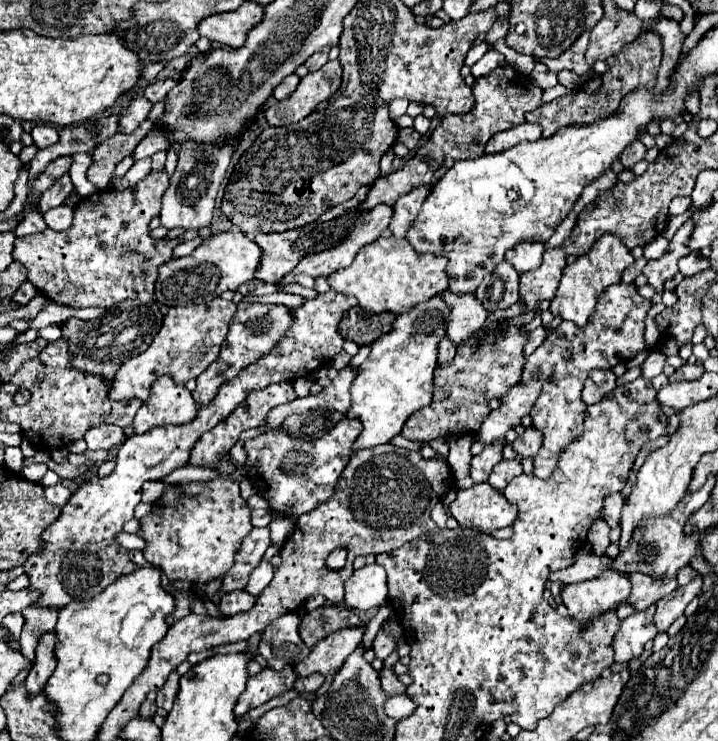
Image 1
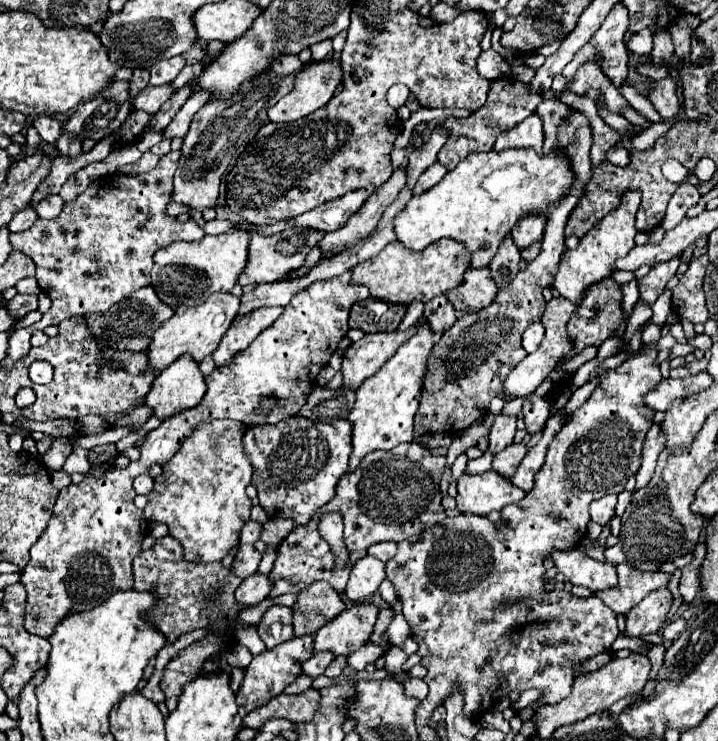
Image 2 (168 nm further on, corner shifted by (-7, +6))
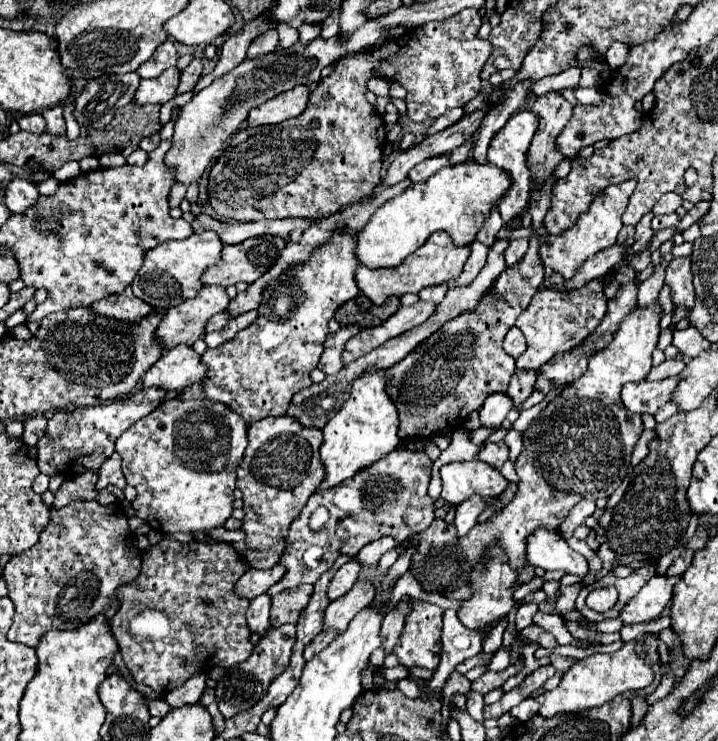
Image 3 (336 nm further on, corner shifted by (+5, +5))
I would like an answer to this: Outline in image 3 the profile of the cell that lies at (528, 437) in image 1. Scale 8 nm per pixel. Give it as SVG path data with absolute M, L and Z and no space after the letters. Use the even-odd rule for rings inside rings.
M516 370L512 374L508 384L508 396L514 400L514 406L520 406L532 394L534 382L536 382L534 370Z

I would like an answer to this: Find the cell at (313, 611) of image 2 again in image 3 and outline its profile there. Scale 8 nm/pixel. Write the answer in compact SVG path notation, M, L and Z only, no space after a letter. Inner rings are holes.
M302 584L296 590L286 590L272 596L272 610L270 610L272 626L282 626L288 622L296 624L304 606L308 606L310 596L312 596L312 584Z

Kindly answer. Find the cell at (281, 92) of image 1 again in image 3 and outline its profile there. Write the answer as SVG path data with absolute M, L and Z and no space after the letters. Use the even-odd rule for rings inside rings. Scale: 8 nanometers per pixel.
M266 30L264 34L260 34L258 38L252 40L252 44L248 48L248 58L272 54L276 48L278 48L278 32L276 30Z

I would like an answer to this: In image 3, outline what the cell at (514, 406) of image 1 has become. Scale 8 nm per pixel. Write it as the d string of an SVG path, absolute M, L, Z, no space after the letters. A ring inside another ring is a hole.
M596 278L588 282L584 288L574 290L570 294L556 294L538 290L524 314L516 320L516 328L524 334L528 342L528 350L516 358L518 368L526 370L538 370L544 362L548 362L556 352L566 352L582 344L582 340L598 326L600 318L606 314L606 302L604 300L604 284L602 278Z

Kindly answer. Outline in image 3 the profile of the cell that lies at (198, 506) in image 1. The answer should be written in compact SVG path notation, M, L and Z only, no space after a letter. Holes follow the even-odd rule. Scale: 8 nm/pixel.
M164 400L148 418L134 422L118 440L116 452L122 456L122 472L138 496L132 502L136 516L146 520L160 532L206 532L224 522L232 514L236 470L246 450L246 422L228 406L212 400ZM204 468L226 468L220 472L204 472Z

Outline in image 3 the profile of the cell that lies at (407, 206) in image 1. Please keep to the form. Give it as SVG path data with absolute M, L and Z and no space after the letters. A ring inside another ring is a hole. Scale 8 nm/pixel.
M440 154L440 156L436 156L436 158L428 158L428 160L420 162L420 164L416 164L416 166L410 170L408 178L410 178L412 182L424 182L426 178L430 178L434 172L438 172L438 170L444 168L444 166L450 166L448 154Z

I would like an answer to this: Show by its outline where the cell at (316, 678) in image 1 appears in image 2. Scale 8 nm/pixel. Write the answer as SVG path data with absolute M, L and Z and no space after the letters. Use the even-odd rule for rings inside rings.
M324 651L324 653L316 653L312 659L304 661L304 665L302 665L302 673L308 675L308 677L312 677L312 679L316 679L316 677L320 677L320 675L324 673L324 669L328 667L328 663L330 663L332 659L334 659L334 655L328 653L328 651Z

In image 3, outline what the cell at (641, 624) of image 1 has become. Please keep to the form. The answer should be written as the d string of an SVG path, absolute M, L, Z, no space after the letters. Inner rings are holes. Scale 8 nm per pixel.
M654 574L644 588L624 606L620 618L624 624L648 622L660 616L660 612L668 606L672 598L672 588L676 584L676 576L658 576Z

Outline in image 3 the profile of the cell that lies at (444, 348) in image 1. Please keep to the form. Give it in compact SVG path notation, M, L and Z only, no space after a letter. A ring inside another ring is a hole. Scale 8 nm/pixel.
M426 286L424 290L420 290L420 298L422 300L434 300L436 304L444 298L448 286Z

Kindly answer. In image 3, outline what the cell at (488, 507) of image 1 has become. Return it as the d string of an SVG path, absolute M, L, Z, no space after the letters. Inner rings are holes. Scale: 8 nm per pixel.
M468 460L468 462L450 462L440 468L442 476L442 494L440 498L458 506L472 494L480 494L482 498L496 498L508 488L508 480L492 470L486 462Z

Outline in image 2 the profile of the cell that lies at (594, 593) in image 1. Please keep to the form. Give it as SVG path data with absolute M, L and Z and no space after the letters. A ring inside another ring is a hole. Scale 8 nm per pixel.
M578 549L554 551L552 559L554 559L554 565L558 567L558 571L572 585L588 587L592 593L596 593L600 589L612 589L612 585L616 585L616 567L614 565L596 561Z

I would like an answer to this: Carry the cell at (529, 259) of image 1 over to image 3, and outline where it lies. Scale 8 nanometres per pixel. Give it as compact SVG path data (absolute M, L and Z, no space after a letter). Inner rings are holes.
M524 110L524 112L516 112L510 116L510 120L506 122L506 126L492 138L490 148L488 148L488 162L492 166L498 166L500 170L504 170L506 174L510 174L512 178L512 190L508 190L508 194L504 198L500 198L500 214L504 218L506 224L512 222L512 218L516 218L518 214L524 212L524 208L528 206L528 194L530 194L530 170L526 166L526 152L530 146L530 140L534 136L538 128L538 116L532 110Z

